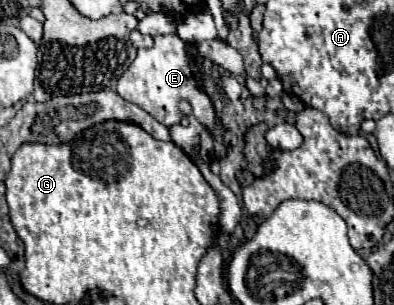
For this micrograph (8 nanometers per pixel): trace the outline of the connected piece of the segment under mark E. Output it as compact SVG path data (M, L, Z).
M176 35L154 37L154 47L138 49L136 59L130 63L130 67L124 71L124 75L118 79L118 95L126 101L140 105L146 113L150 113L156 121L160 121L166 127L180 123L178 103L184 99L192 105L192 115L208 131L214 131L216 121L218 121L216 109L212 105L212 99L206 95L206 91L202 87L198 87L198 75L200 75L200 67L194 59L190 59L186 41L182 41Z

